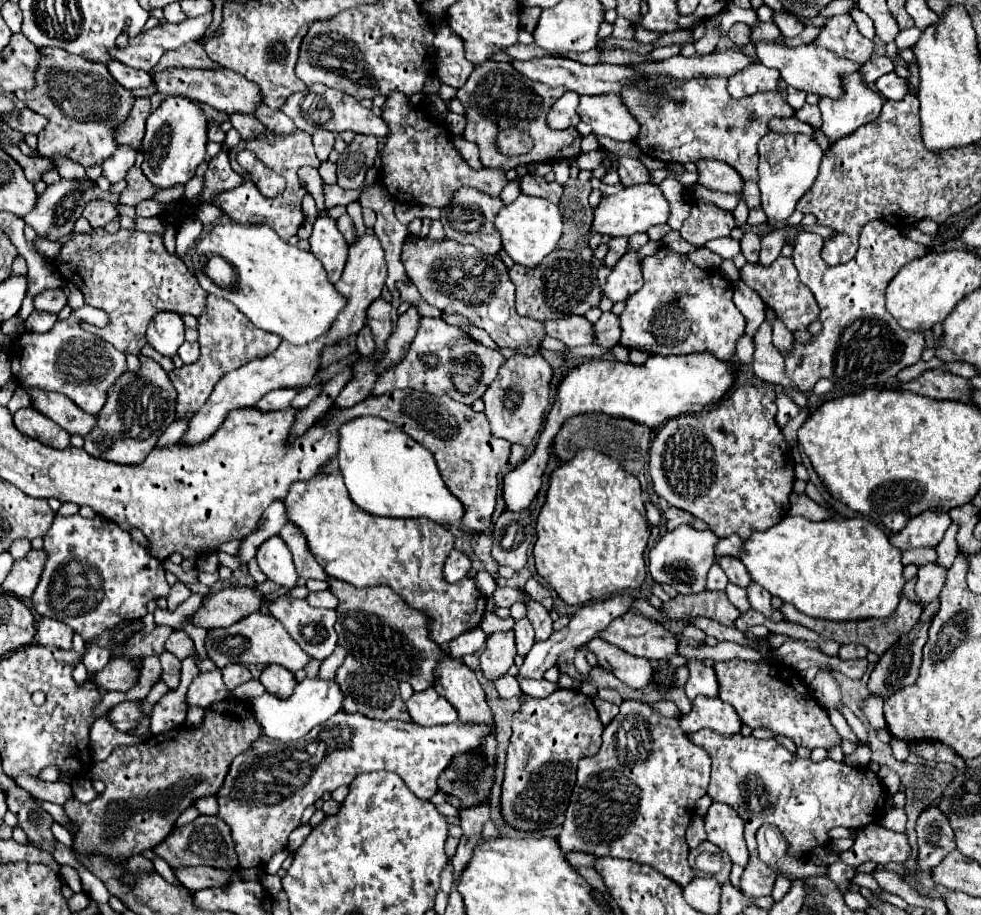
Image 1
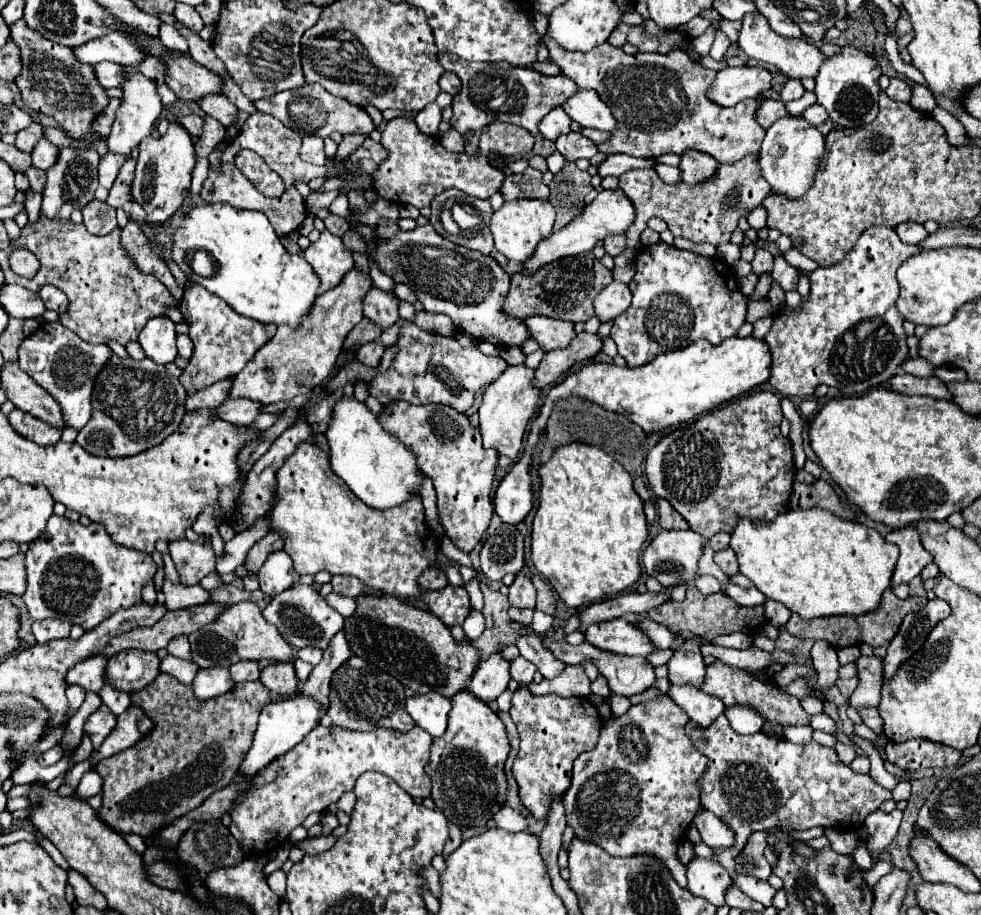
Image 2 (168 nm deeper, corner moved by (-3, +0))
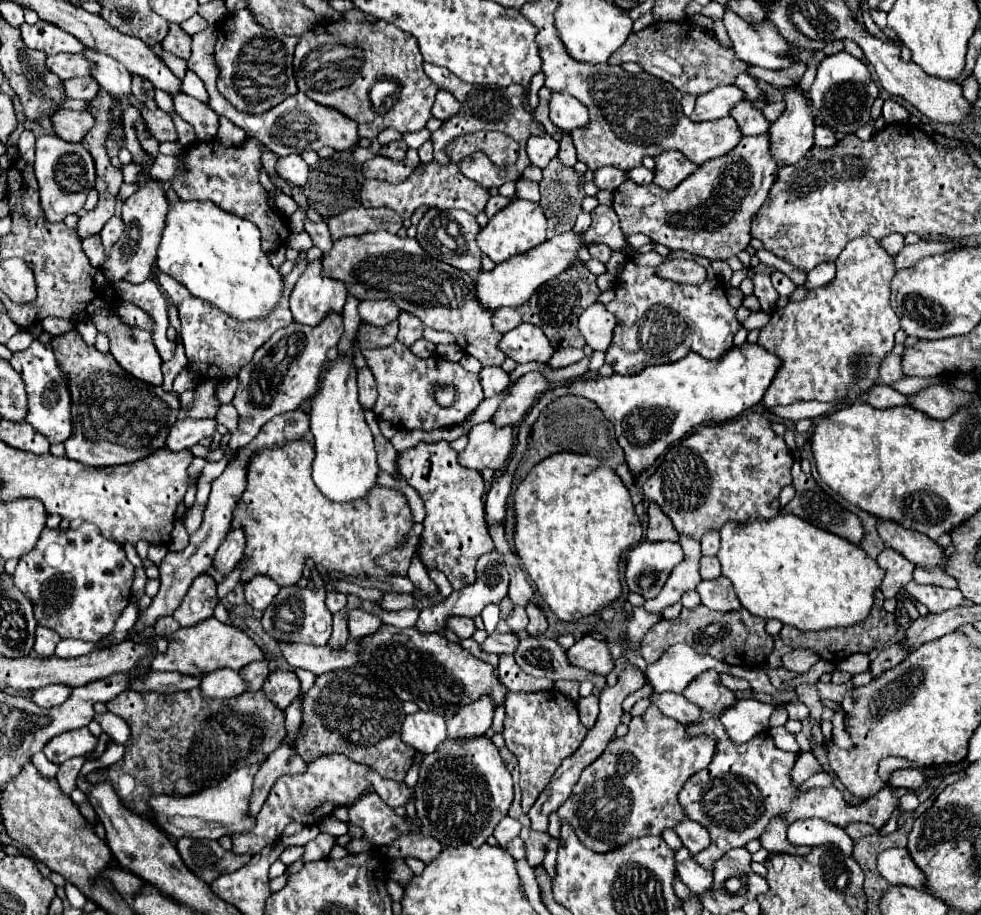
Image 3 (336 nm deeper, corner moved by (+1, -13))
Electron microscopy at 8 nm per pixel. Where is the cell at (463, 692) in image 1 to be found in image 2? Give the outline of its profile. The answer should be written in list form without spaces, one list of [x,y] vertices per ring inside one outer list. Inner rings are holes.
[[[468,689],[452,697],[448,729],[442,739],[434,739],[426,773],[432,779],[432,799],[438,809],[458,827],[486,827],[506,797],[504,763],[510,753],[506,727],[488,703],[474,697]]]

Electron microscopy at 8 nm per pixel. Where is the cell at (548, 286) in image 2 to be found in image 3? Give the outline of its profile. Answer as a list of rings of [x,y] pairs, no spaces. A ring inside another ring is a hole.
[[[576,262],[576,264],[568,266],[558,278],[542,284],[526,304],[516,306],[516,308],[502,308],[502,310],[494,312],[492,324],[494,324],[494,330],[504,334],[504,332],[516,328],[518,324],[530,322],[548,336],[554,350],[568,348],[568,346],[584,348],[584,338],[578,332],[578,318],[590,304],[596,302],[598,296],[600,296],[600,290],[596,286],[596,276],[582,262]]]

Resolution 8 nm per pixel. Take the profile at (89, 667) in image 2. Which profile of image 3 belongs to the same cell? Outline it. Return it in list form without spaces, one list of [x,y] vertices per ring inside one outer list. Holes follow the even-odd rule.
[[[42,686],[32,692],[30,700],[40,708],[52,708],[62,704],[66,700],[66,694],[70,694],[70,690],[72,688],[68,686]]]

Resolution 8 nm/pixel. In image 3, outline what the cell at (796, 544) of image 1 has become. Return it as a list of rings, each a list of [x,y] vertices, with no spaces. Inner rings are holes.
[[[778,514],[772,520],[750,518],[744,524],[726,522],[720,528],[720,536],[722,546],[718,550],[718,560],[722,576],[732,582],[742,608],[764,620],[776,618],[798,630],[824,630],[860,622],[866,618],[866,612],[870,612],[874,590],[882,582],[882,568],[876,566],[876,560],[872,560],[860,546],[824,532],[794,514]]]

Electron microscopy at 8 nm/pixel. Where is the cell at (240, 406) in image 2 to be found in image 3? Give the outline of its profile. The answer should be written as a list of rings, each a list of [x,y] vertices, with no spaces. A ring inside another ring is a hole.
[[[176,420],[164,442],[168,450],[184,450],[198,444],[204,438],[212,438],[216,432],[216,420]]]

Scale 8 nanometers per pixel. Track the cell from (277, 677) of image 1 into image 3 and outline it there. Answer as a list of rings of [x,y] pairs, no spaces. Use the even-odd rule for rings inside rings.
[[[274,670],[264,686],[262,686],[262,692],[282,710],[286,710],[292,700],[300,694],[300,680],[296,678],[294,672],[290,670]]]

